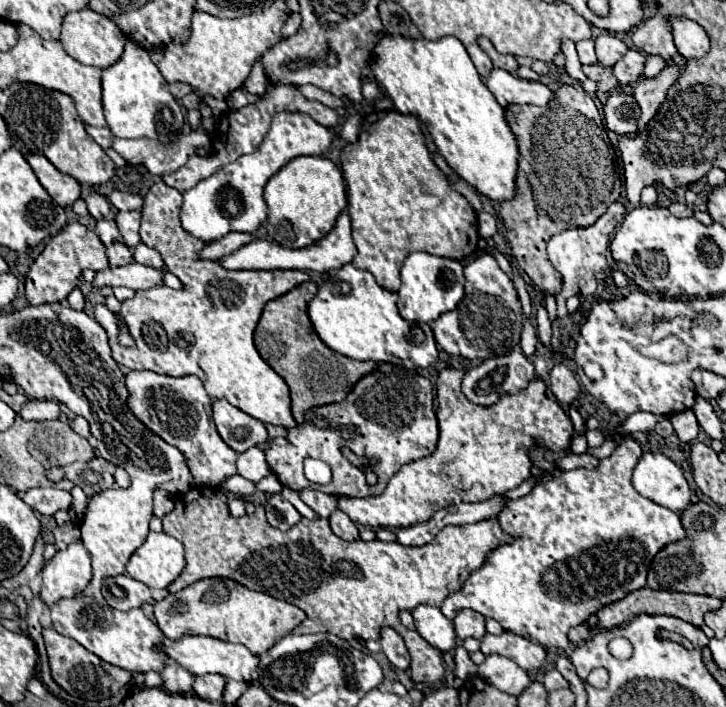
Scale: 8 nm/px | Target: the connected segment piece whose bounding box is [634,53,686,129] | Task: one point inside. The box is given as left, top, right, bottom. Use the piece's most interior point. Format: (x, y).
(649, 93)

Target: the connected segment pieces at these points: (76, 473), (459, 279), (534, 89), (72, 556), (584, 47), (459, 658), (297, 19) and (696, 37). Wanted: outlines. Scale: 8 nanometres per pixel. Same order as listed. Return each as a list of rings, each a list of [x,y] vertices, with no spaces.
[[[96,457],[86,463],[72,463],[66,469],[52,469],[48,477],[52,481],[60,481],[62,477],[66,477],[74,485],[78,485],[88,497],[92,497],[100,491],[114,487],[114,477],[108,469],[112,469],[112,465],[106,459]]]
[[[410,253],[402,265],[402,287],[398,291],[398,311],[406,321],[430,323],[442,313],[456,309],[464,295],[462,263],[430,253]]]
[[[492,69],[492,73],[486,77],[486,87],[502,107],[510,103],[548,105],[550,97],[554,97],[550,87],[544,83],[514,77],[504,69]]]
[[[72,543],[66,551],[58,551],[42,567],[40,599],[52,607],[60,599],[76,597],[92,579],[90,553],[82,543]]]
[[[592,39],[578,41],[576,43],[576,51],[578,51],[578,57],[580,57],[580,63],[582,65],[594,65],[594,63],[598,63],[596,53],[594,53],[594,41]]]
[[[458,647],[458,649],[454,651],[454,661],[456,661],[454,673],[456,673],[462,681],[466,681],[466,677],[472,677],[472,675],[476,673],[476,669],[478,669],[478,665],[472,663],[472,659],[470,659],[470,655],[468,655],[468,651],[466,651],[464,647]]]
[[[290,13],[290,17],[286,19],[286,25],[284,25],[284,31],[282,31],[282,39],[286,39],[286,37],[294,35],[294,33],[298,31],[300,23],[302,23],[302,17],[300,17],[300,13]]]
[[[668,17],[668,21],[678,53],[682,53],[686,59],[706,57],[706,53],[710,51],[710,39],[696,21],[686,17]]]

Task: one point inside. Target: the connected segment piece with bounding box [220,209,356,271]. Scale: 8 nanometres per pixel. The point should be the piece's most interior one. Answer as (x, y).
(336, 249)

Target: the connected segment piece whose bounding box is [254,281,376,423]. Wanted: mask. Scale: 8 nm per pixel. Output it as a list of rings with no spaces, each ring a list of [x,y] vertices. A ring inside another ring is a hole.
[[[314,281],[300,283],[292,291],[272,299],[266,303],[262,317],[254,331],[254,343],[260,357],[286,381],[292,397],[292,415],[296,423],[302,423],[304,411],[310,407],[336,403],[350,393],[354,383],[376,369],[374,361],[356,361],[348,359],[330,347],[326,347],[312,329],[312,323],[306,315],[306,305],[310,297],[318,291]]]

